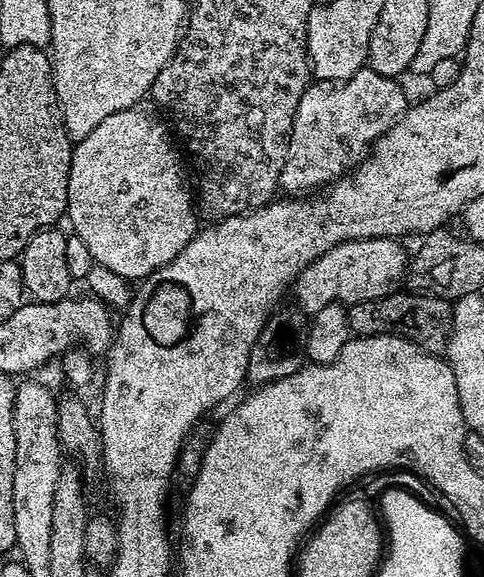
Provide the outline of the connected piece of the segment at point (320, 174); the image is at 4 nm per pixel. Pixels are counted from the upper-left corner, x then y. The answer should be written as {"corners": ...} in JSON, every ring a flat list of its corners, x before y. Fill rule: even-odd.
{"corners":[[364,67,360,71,356,71,356,75,352,75,347,81,341,83,315,80,313,83,307,85,304,95,300,99,300,107,296,107,296,119,292,123,290,142,288,143,288,155,286,156,284,167,282,168,282,174,278,180,281,192,286,195,310,195,315,191,321,190,323,187,329,186,331,183,337,181,339,177,345,176,351,169,355,168,358,162,370,152,374,142,377,141,379,137,383,137,386,132,398,122,399,117,406,112,408,100,406,101,405,91,402,90,398,84,399,82,395,80,395,78,385,77,377,73,375,69]]}

